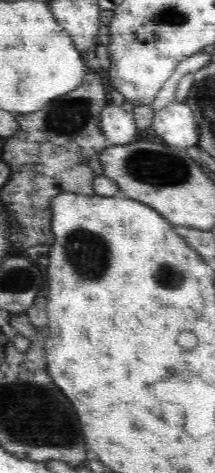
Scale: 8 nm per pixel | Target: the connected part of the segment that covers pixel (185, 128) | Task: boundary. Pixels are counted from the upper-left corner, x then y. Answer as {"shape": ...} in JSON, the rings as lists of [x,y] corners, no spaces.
{"shape":[[[184,101],[170,103],[165,109],[156,111],[153,117],[152,129],[156,131],[164,143],[176,147],[192,147],[198,141],[199,129],[194,119],[194,114],[190,110],[190,106]]]}

